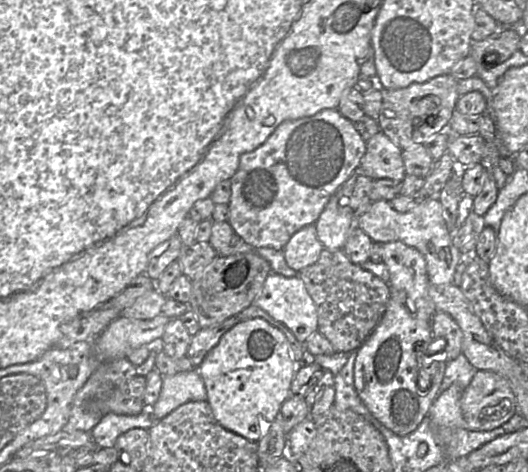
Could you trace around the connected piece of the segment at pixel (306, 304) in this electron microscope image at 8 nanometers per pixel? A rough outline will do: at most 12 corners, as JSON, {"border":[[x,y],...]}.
{"border":[[270,273],[253,305],[301,343],[318,331],[299,277]]}

